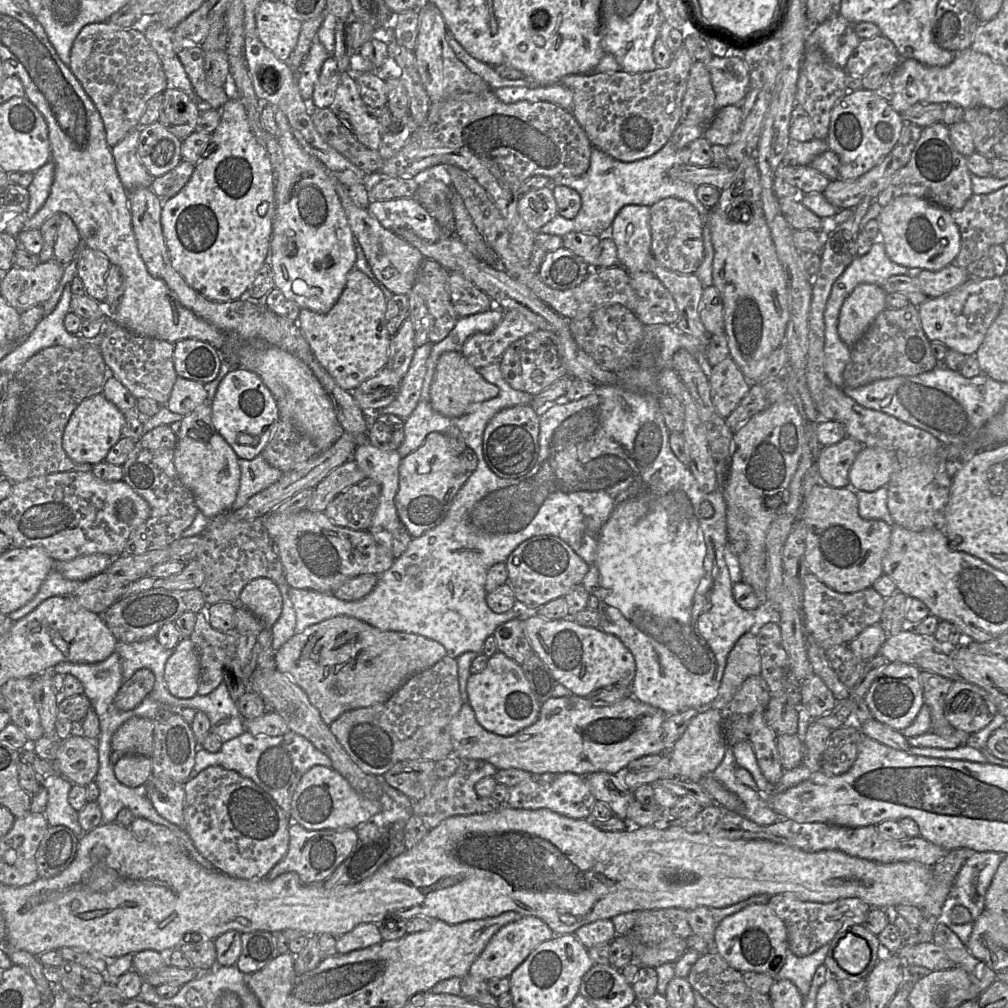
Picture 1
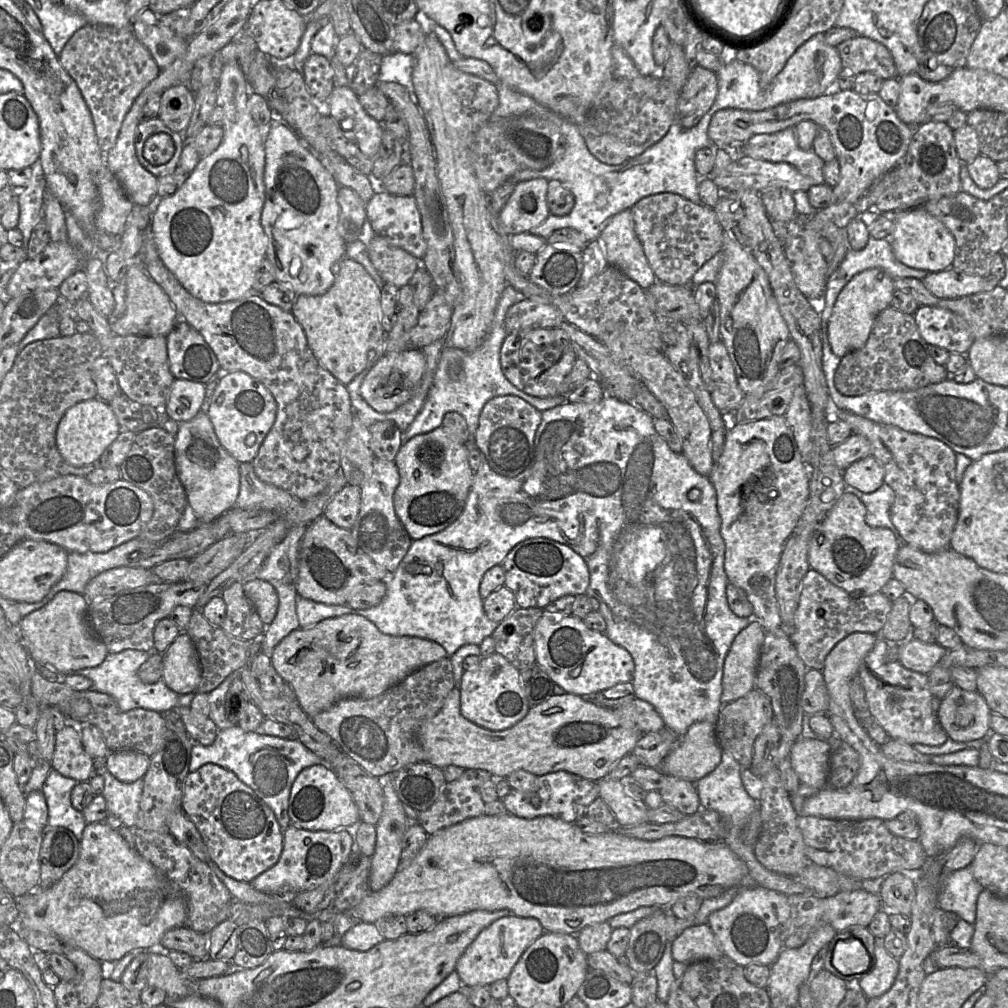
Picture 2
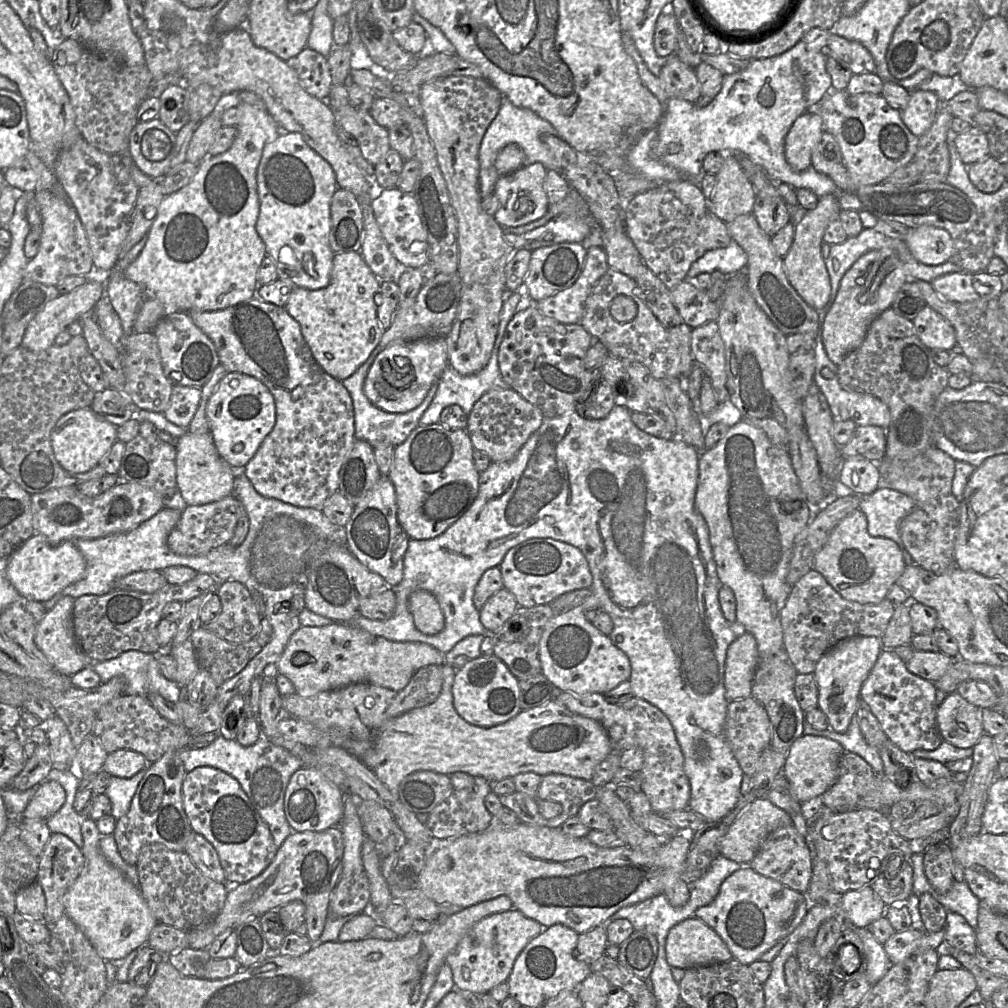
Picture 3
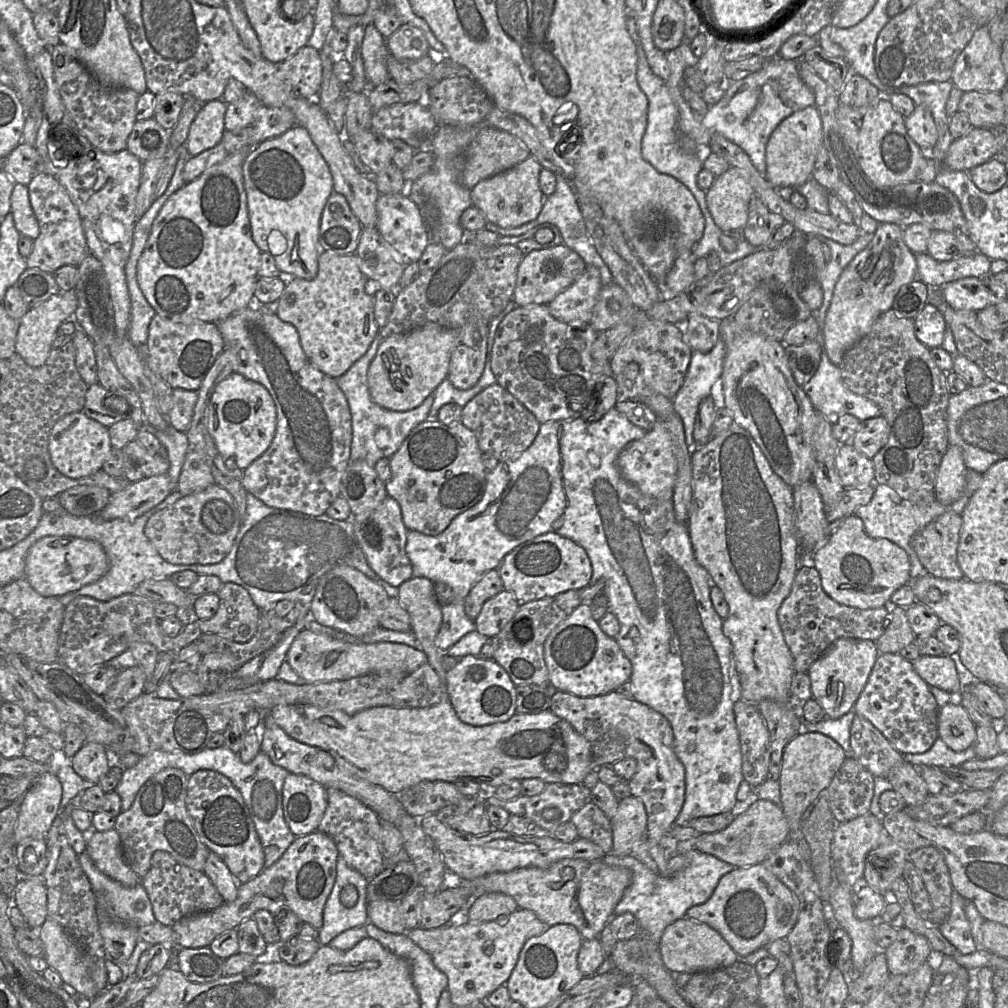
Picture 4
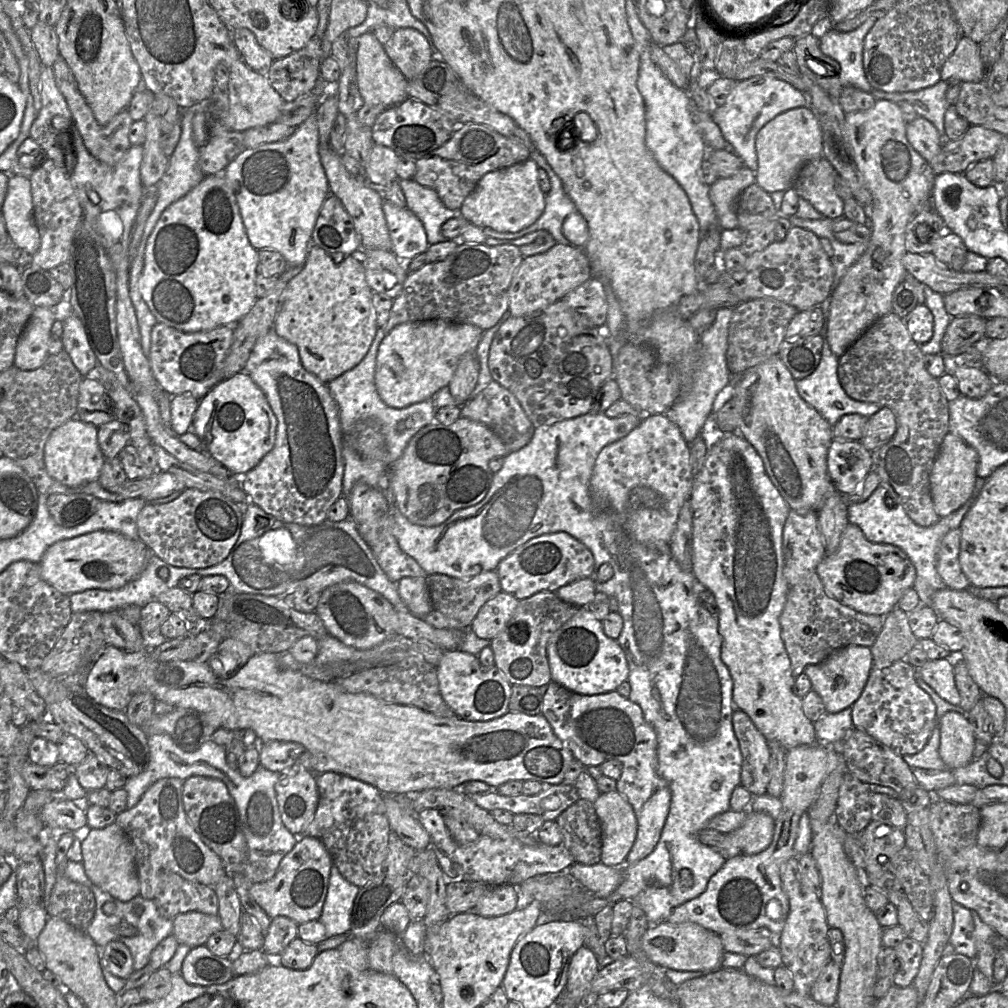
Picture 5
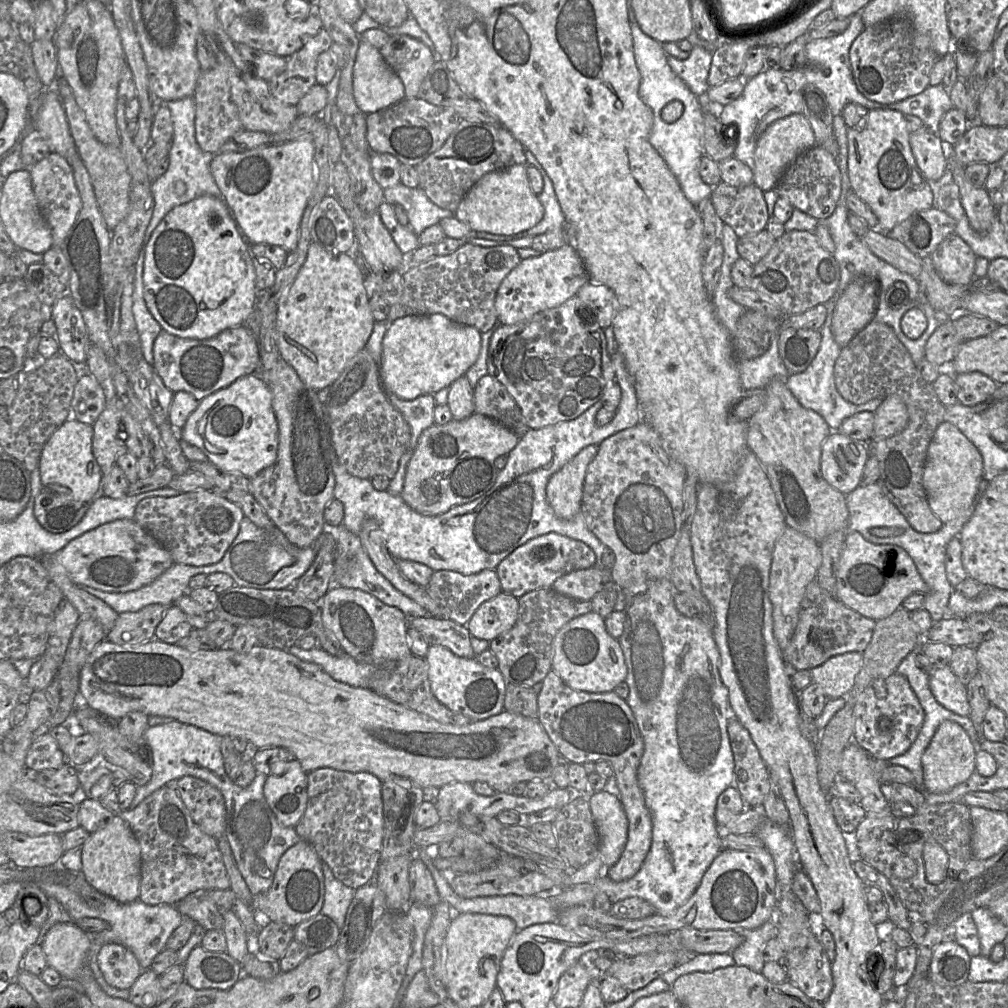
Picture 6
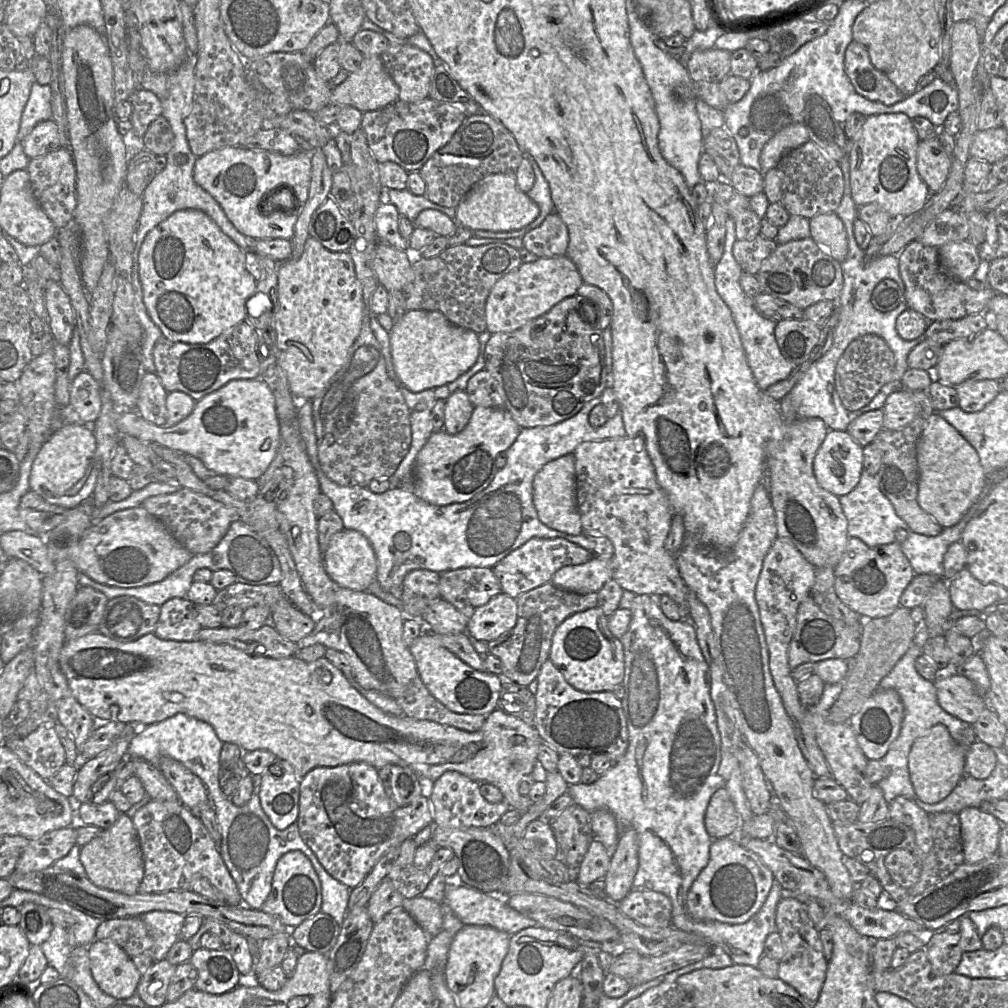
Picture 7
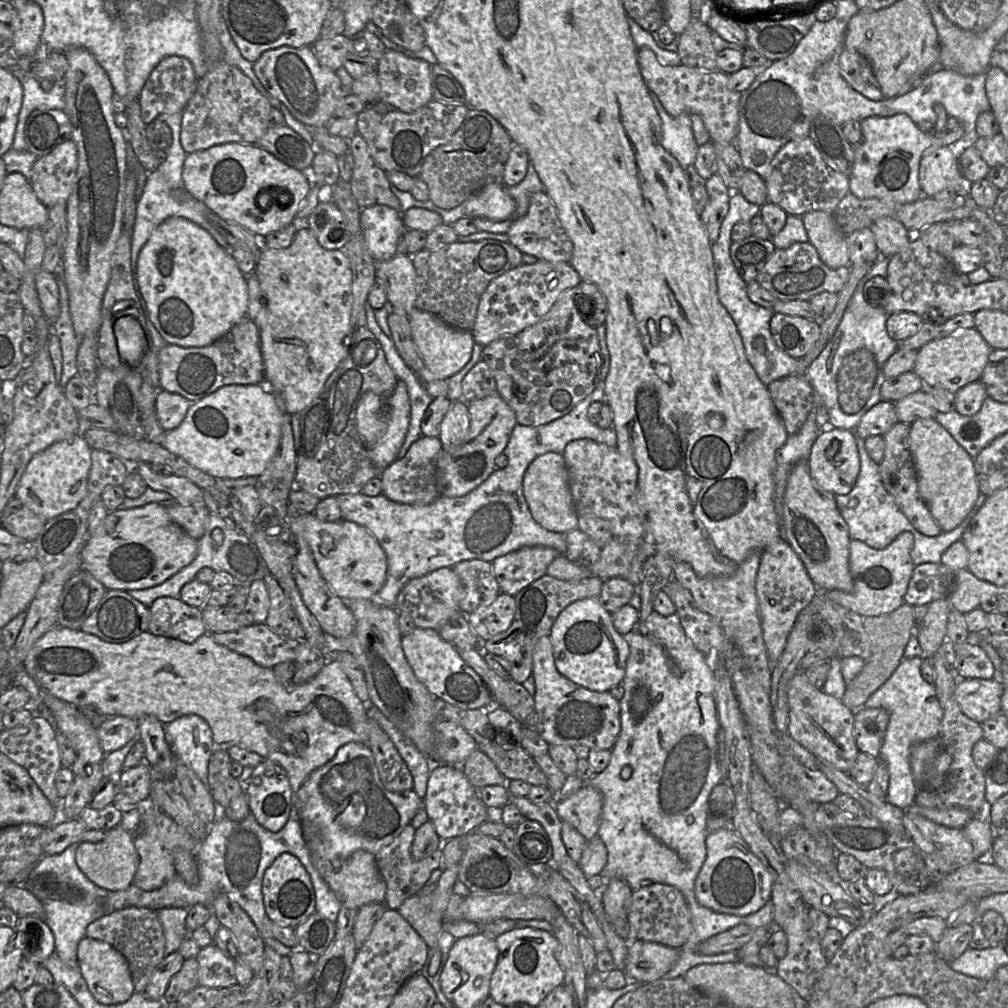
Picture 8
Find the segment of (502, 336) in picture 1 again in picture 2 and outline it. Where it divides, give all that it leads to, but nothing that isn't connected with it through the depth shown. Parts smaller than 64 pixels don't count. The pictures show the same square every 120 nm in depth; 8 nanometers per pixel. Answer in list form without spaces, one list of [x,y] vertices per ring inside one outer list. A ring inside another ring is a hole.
[[[518,299],[507,311],[505,328],[507,333],[531,328],[556,328],[564,317],[552,305],[529,299]]]

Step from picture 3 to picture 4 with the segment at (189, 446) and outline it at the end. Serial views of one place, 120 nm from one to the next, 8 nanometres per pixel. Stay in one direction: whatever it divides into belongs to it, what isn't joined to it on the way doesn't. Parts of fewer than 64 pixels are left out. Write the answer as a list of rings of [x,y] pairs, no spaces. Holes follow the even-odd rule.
[[[190,448],[179,476],[177,490],[182,496],[200,492],[215,484],[207,461],[201,453]]]

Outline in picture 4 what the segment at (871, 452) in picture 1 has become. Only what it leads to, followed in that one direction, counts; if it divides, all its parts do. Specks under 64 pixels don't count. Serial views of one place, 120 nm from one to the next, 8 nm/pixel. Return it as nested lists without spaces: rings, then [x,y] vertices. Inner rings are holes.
[[[851,443],[840,445],[835,467],[845,489],[874,485],[874,465],[870,458],[858,452]]]

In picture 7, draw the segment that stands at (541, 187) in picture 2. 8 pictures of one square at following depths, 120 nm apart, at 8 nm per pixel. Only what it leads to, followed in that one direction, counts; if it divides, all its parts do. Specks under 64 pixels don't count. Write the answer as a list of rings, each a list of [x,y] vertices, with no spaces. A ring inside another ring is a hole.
[[[514,172],[490,174],[478,181],[456,207],[455,221],[474,230],[510,231],[529,225],[539,215],[538,205],[521,191]]]

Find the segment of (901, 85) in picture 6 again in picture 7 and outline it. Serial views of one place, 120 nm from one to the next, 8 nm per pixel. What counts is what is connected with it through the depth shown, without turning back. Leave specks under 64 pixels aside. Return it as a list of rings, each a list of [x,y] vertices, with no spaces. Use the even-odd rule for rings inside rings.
[[[854,40],[845,51],[844,71],[856,92],[871,101],[890,106],[905,98],[888,76],[874,67],[867,48]]]

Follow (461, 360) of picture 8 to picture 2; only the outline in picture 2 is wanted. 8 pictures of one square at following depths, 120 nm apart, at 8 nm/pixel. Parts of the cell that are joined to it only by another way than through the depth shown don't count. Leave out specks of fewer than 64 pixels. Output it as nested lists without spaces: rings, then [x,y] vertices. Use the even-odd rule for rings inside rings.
[[[419,348],[386,352],[371,368],[360,386],[361,397],[379,413],[392,412],[408,402],[419,387],[426,369],[426,358]]]

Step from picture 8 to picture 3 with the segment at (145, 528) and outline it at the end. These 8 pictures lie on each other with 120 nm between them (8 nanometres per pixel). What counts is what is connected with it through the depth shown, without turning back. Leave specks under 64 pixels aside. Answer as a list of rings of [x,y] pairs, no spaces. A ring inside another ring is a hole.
[[[35,533],[11,553],[6,572],[21,596],[45,602],[65,587],[79,581],[85,570],[86,561],[71,541],[52,543],[42,534]]]

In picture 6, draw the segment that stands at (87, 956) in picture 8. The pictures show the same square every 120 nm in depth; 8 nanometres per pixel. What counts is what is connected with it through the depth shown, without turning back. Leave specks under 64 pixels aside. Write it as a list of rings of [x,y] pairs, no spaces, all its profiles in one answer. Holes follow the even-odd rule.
[[[115,943],[101,946],[97,962],[106,982],[117,989],[129,990],[143,971],[135,955]]]

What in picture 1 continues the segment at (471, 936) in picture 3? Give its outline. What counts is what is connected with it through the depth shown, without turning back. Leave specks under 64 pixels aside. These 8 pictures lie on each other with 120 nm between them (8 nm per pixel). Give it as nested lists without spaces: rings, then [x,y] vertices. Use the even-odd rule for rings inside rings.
[[[525,916],[525,917],[521,917],[521,919],[509,923],[506,926],[502,927],[487,943],[487,945],[485,946],[484,950],[482,951],[482,953],[478,956],[478,958],[473,962],[473,964],[471,965],[468,975],[475,978],[475,979],[483,979],[485,981],[489,981],[491,979],[495,979],[495,978],[505,978],[508,977],[512,974],[512,972],[528,957],[528,955],[535,949],[537,948],[541,943],[552,939],[554,936],[561,936],[561,935],[555,935],[553,933],[553,931],[548,927],[548,925],[546,923],[544,923],[541,919],[539,919],[538,917],[534,917],[534,916]]]

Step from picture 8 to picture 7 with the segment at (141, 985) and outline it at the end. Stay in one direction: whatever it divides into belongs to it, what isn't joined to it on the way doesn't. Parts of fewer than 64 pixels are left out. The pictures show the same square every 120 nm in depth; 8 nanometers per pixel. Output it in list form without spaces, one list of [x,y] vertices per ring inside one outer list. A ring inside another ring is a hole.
[[[139,916],[104,920],[97,927],[95,939],[114,941],[131,958],[141,975],[154,963],[154,941]]]

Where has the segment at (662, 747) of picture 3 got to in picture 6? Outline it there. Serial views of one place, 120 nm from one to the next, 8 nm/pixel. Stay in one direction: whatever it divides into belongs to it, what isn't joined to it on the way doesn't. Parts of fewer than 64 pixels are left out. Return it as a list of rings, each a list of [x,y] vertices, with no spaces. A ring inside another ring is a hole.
[[[550,670],[541,683],[542,689],[537,695],[537,719],[561,756],[570,763],[581,765],[605,761],[613,768],[614,775],[609,781],[628,819],[628,836],[620,859],[606,870],[606,875],[615,882],[628,880],[640,870],[652,841],[652,817],[637,777],[644,742],[633,712],[626,700],[614,691],[591,693],[573,690],[554,670]]]

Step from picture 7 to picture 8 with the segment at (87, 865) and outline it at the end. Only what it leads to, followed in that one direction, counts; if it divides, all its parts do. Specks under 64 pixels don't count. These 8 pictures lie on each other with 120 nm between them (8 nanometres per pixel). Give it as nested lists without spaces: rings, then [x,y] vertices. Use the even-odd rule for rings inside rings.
[[[119,824],[108,836],[96,843],[80,842],[75,853],[76,864],[85,876],[100,888],[119,891],[128,888],[139,865],[139,856],[134,845],[134,834]]]

